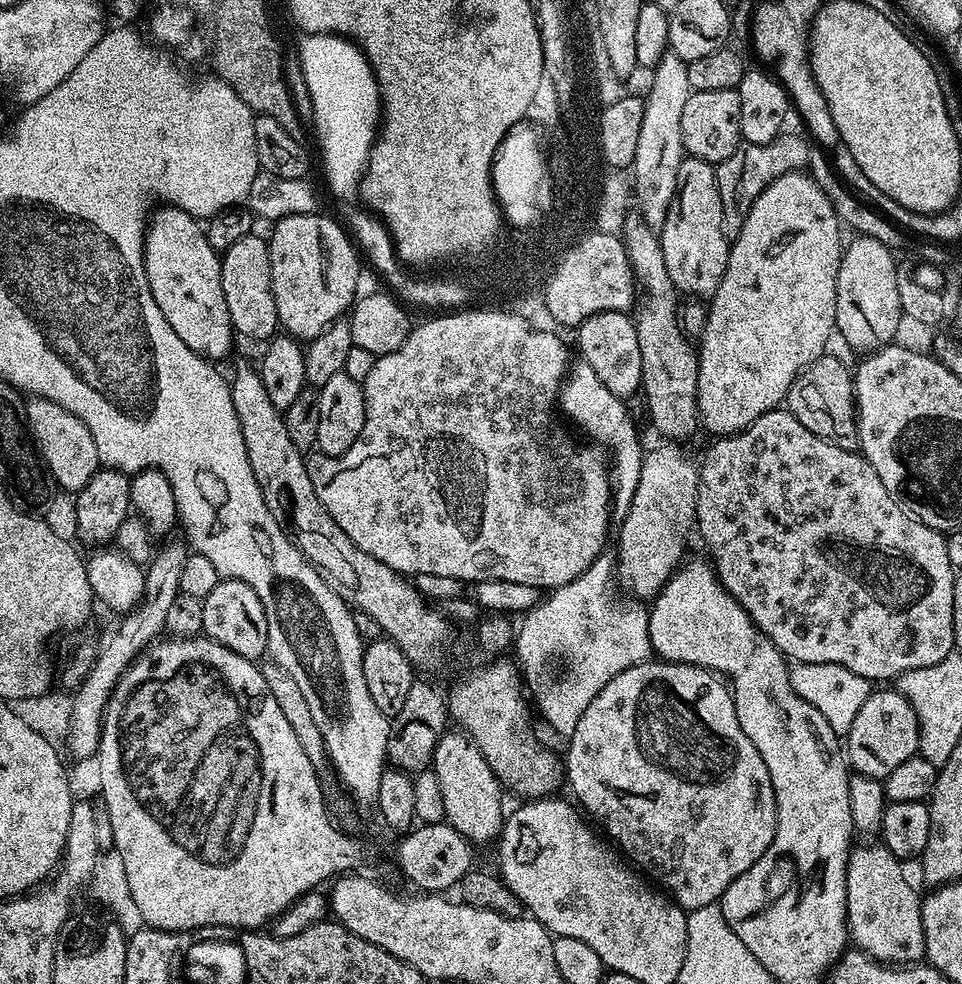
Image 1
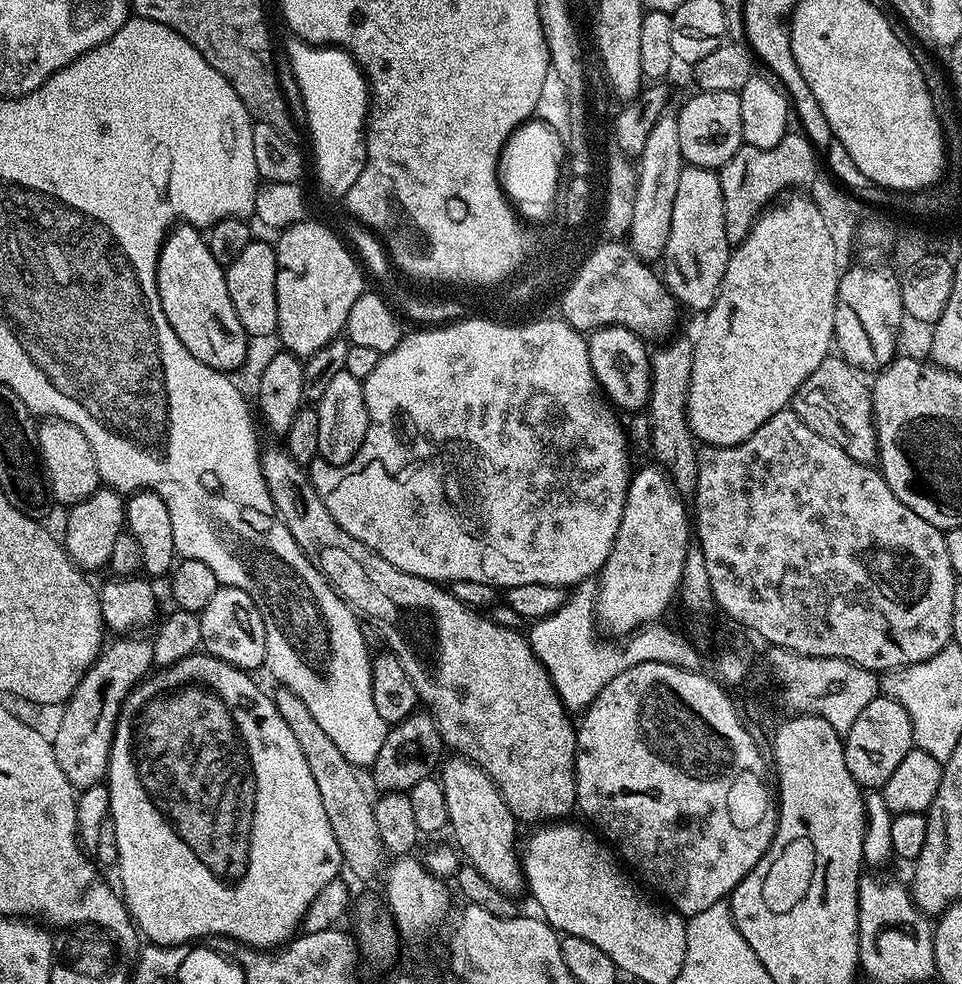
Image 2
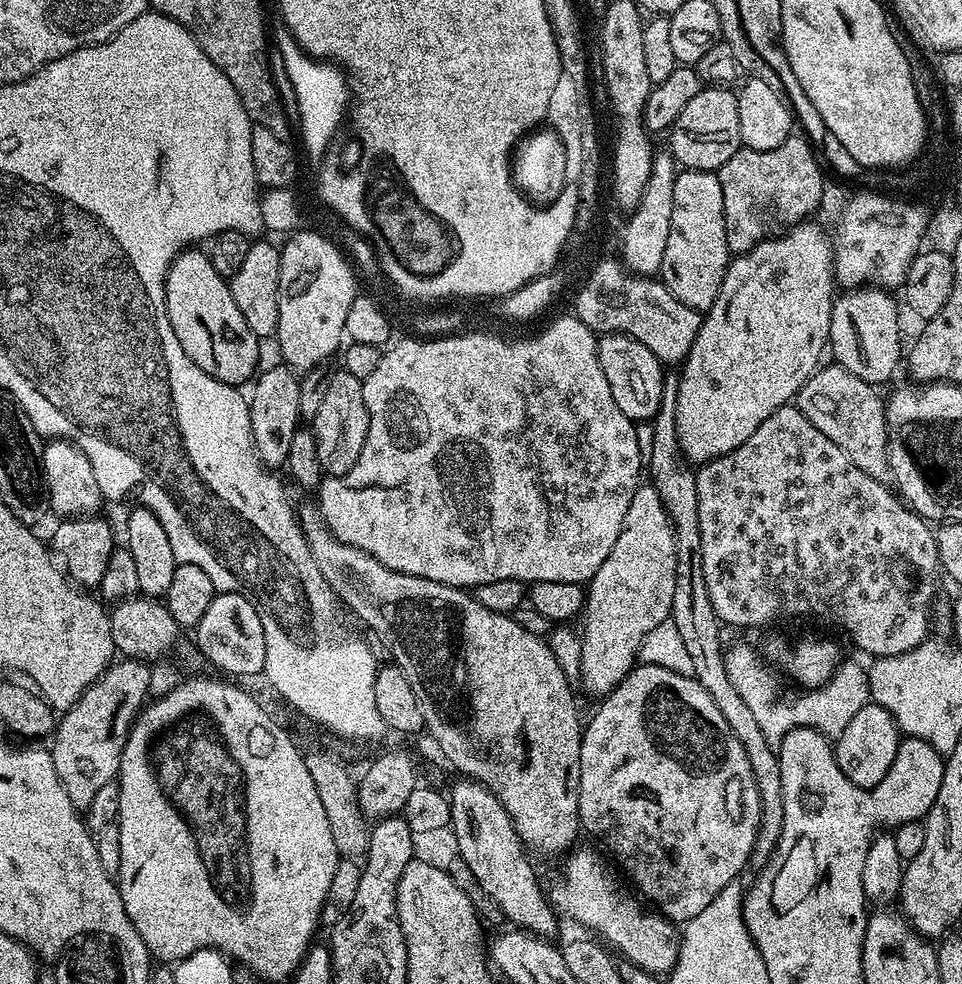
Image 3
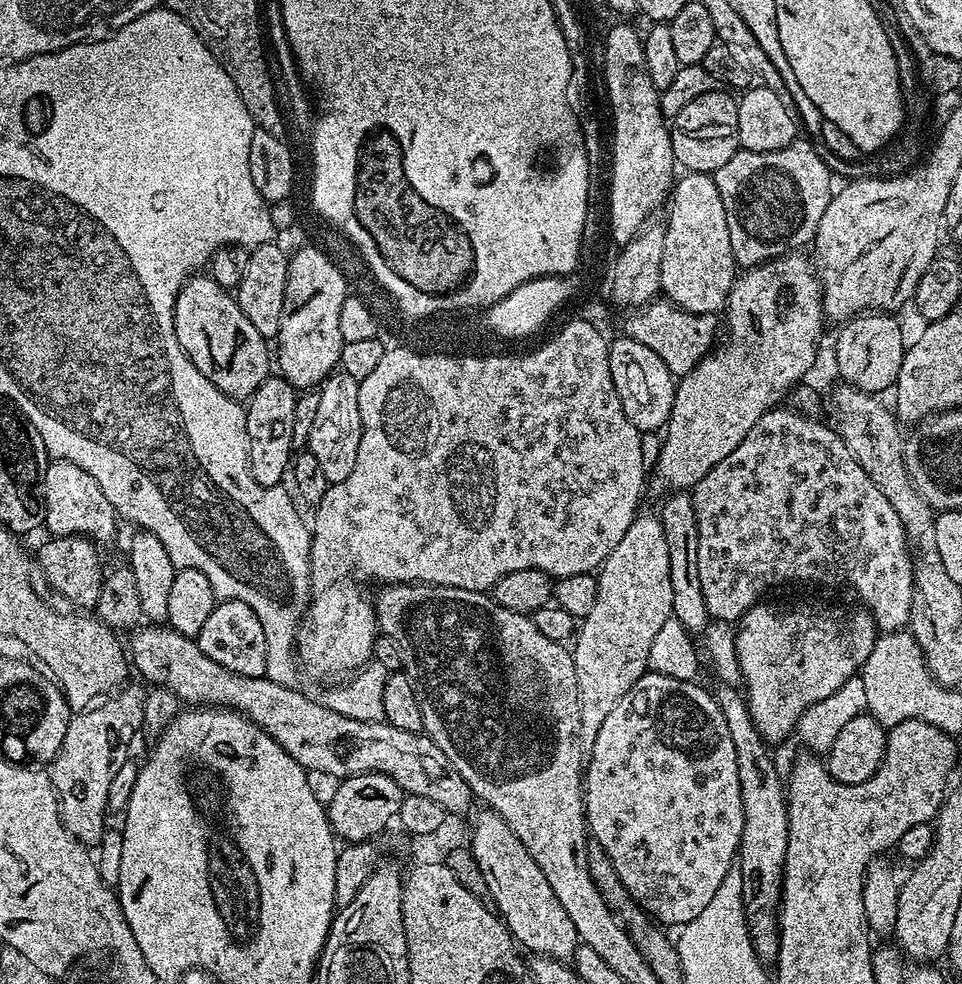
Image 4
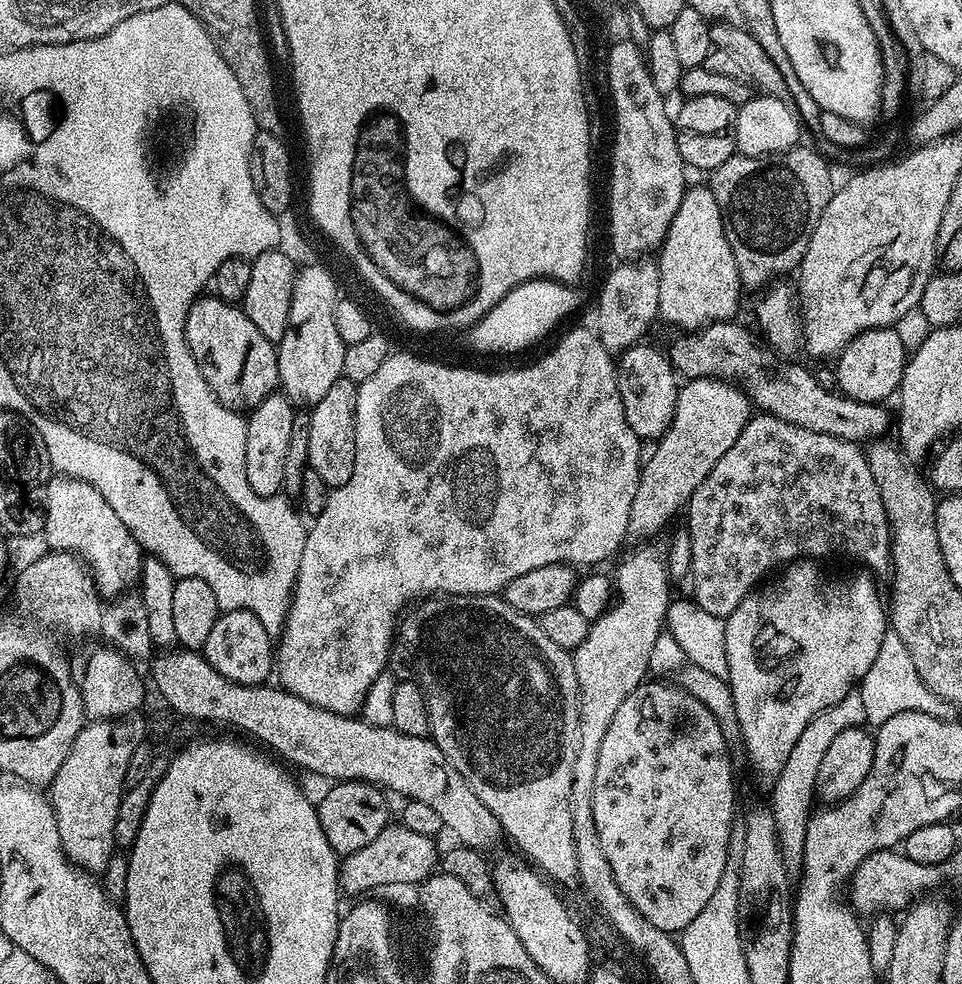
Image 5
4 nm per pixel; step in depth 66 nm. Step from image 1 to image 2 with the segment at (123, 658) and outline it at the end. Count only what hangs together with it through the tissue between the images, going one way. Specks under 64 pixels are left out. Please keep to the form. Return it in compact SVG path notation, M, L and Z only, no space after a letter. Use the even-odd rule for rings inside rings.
M124 634L113 640L116 641L113 644L111 641L97 656L96 661L89 666L88 672L73 690L71 698L63 705L64 713L62 714L62 723L59 725L58 736L52 740L54 758L58 758L58 766L62 766L62 774L66 774L72 787L77 790L96 788L99 780L101 783L107 777L110 746L114 738L116 721L120 719L120 707L133 687L139 685L154 668L152 662L154 650L151 639L143 640L140 634Z

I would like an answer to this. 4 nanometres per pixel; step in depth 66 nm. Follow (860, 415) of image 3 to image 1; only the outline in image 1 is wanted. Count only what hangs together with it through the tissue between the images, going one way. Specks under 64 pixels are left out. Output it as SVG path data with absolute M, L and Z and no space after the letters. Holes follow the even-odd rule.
M825 354L804 369L790 386L786 408L818 438L828 440L842 450L854 452L859 449L860 439L856 433L856 386L853 373L838 357Z

